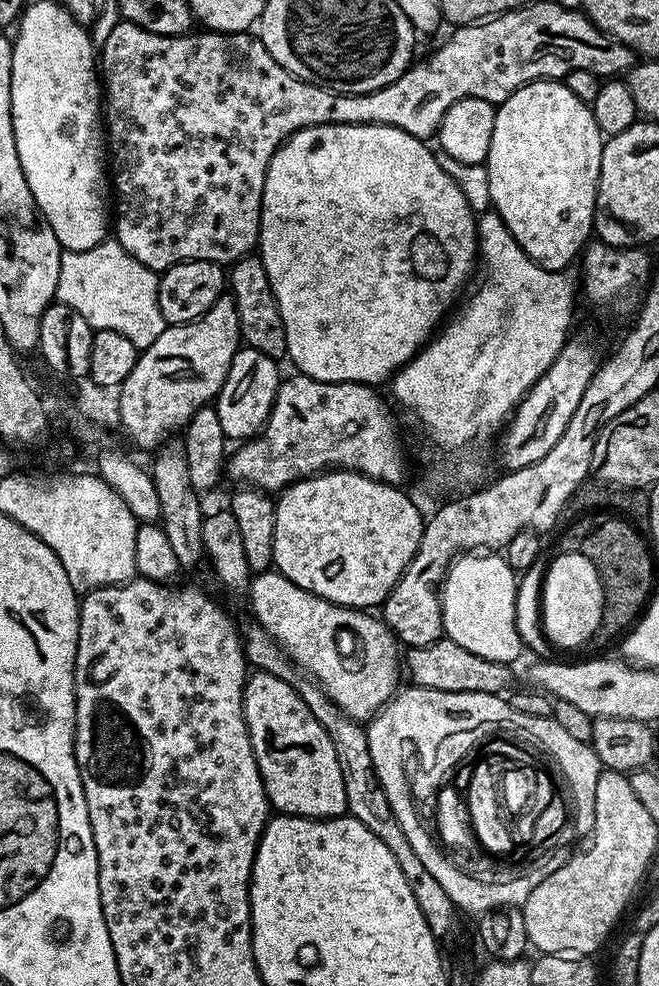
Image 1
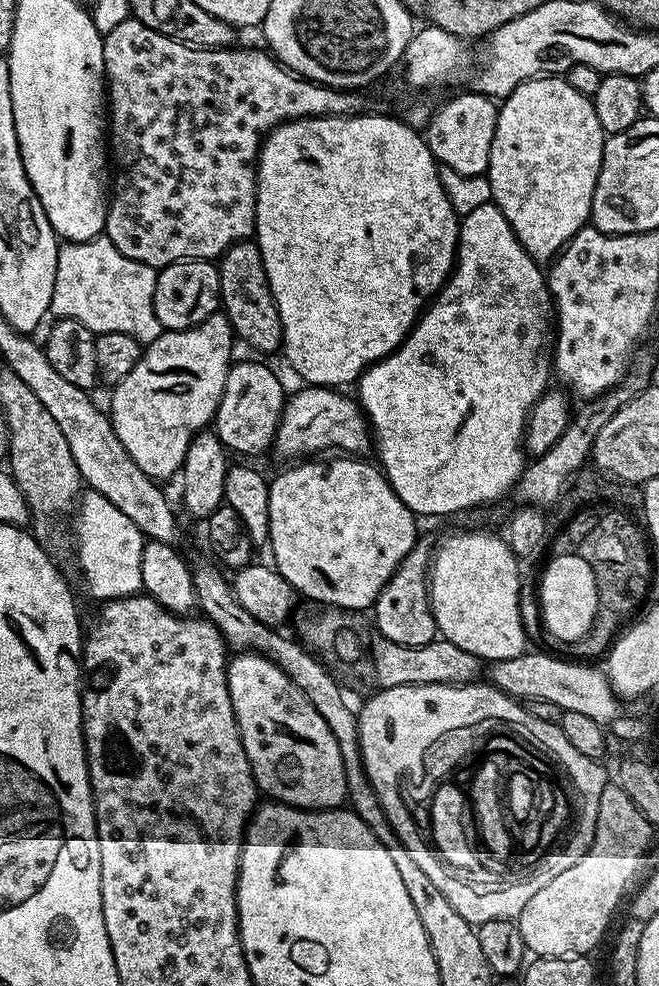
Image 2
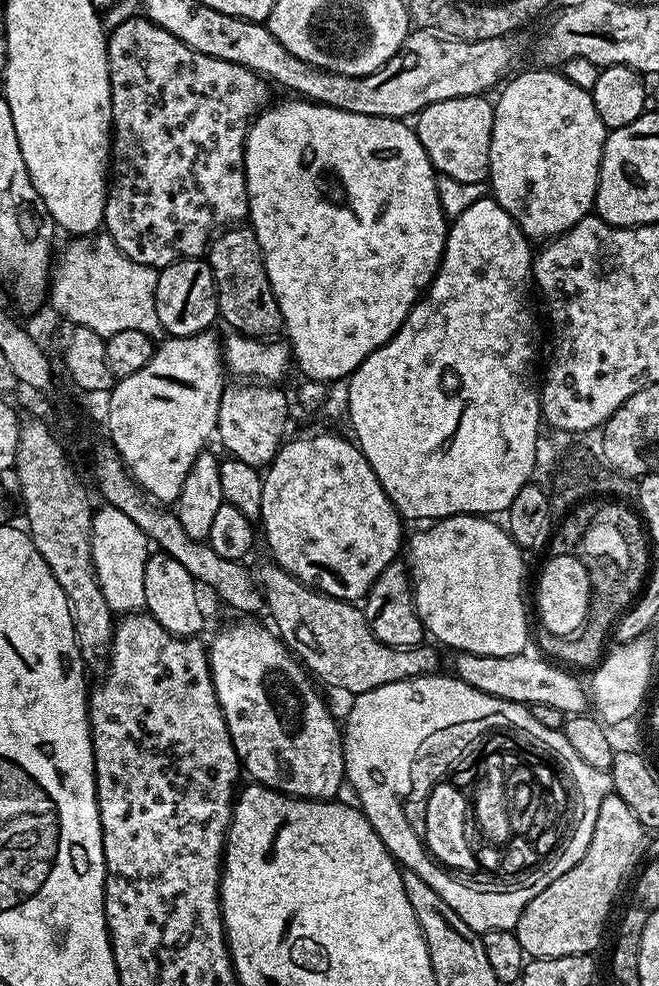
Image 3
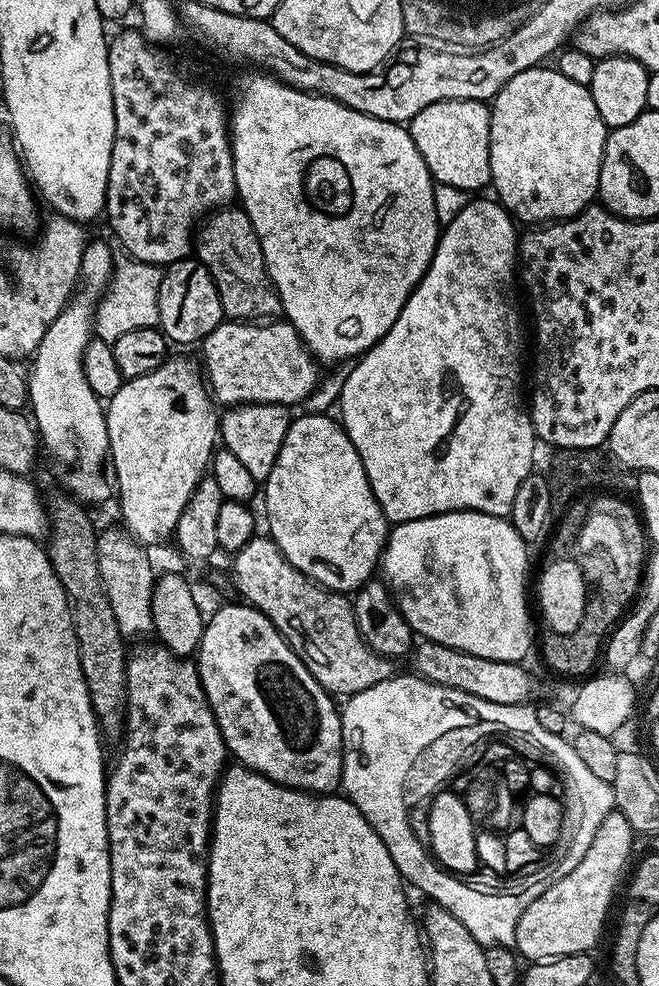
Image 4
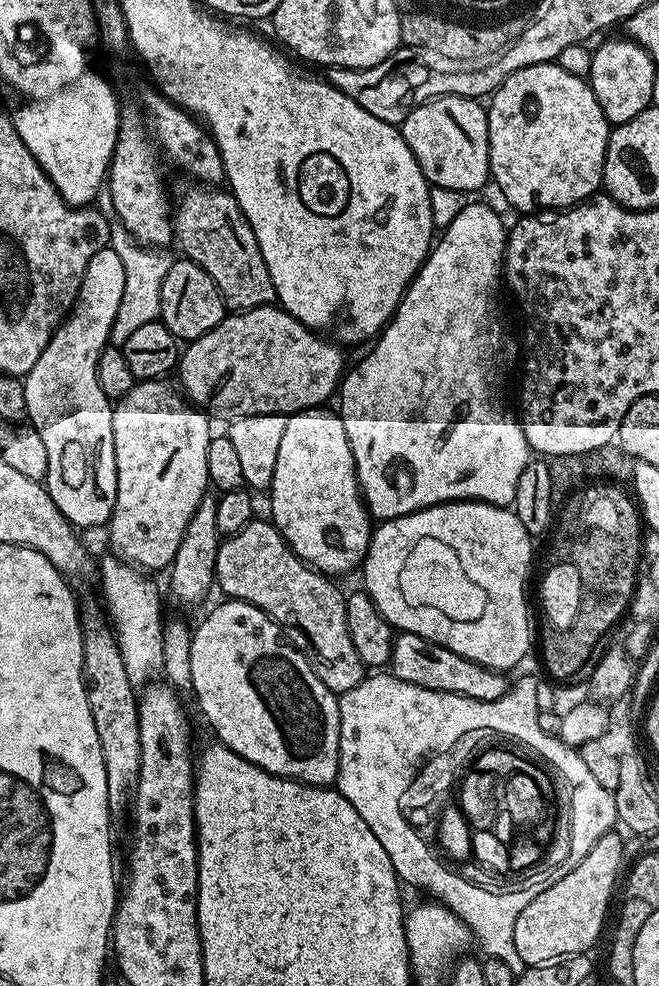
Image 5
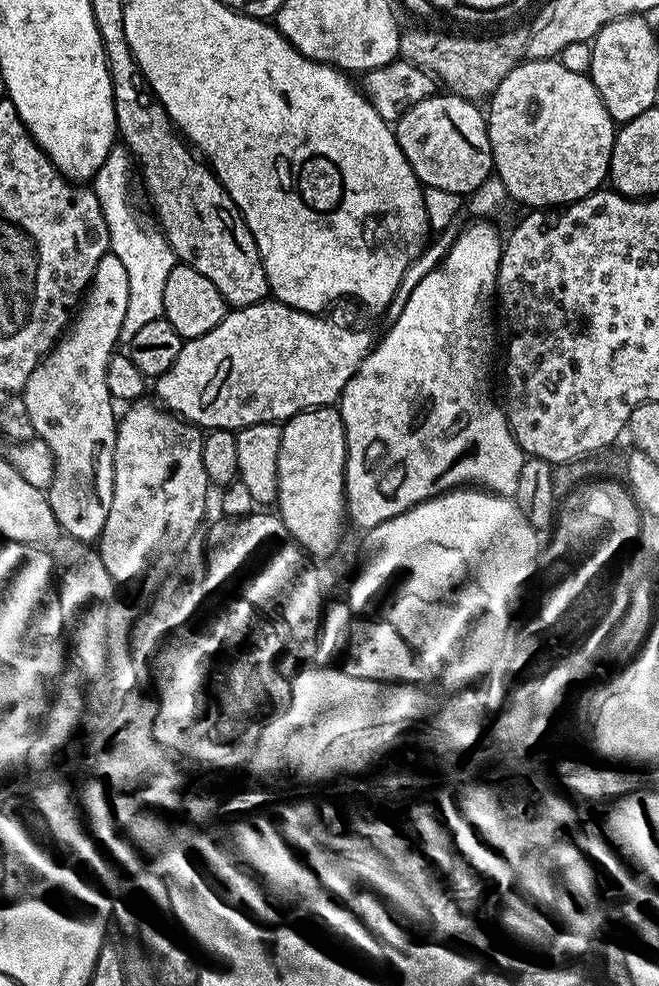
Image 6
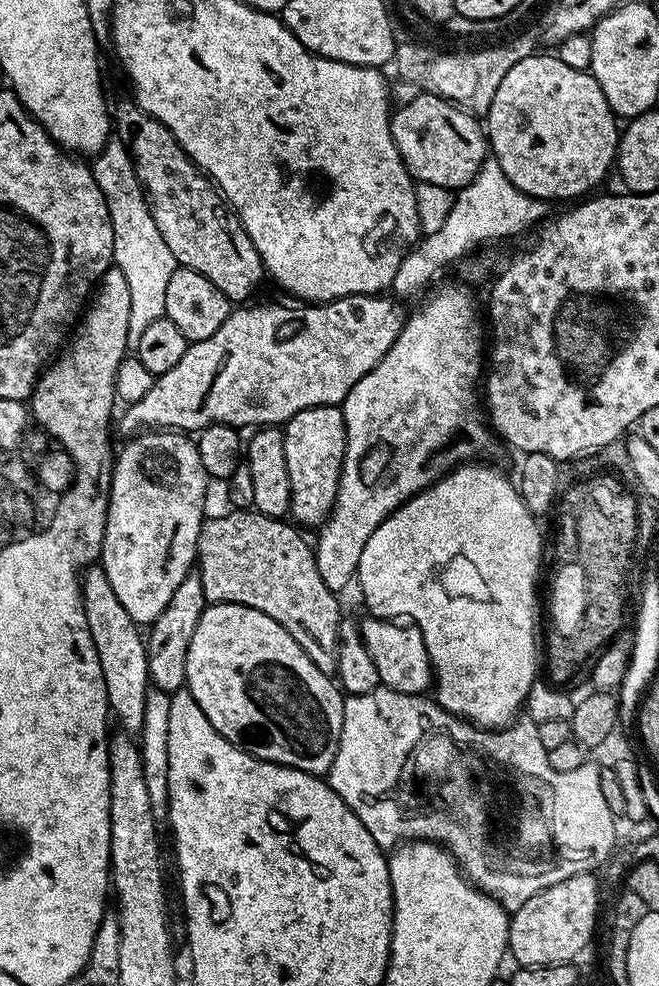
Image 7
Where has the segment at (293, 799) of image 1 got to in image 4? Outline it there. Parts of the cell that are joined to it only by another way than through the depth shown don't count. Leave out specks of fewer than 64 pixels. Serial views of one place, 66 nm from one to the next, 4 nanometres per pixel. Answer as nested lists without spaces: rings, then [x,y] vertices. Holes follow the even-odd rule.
[[[247,602],[239,603],[224,604],[213,616],[207,617],[200,646],[194,653],[202,690],[225,746],[233,757],[240,759],[237,761],[243,767],[270,778],[275,784],[313,794],[328,794],[339,789],[344,747],[337,701],[316,681],[314,674],[306,670],[270,618]]]

